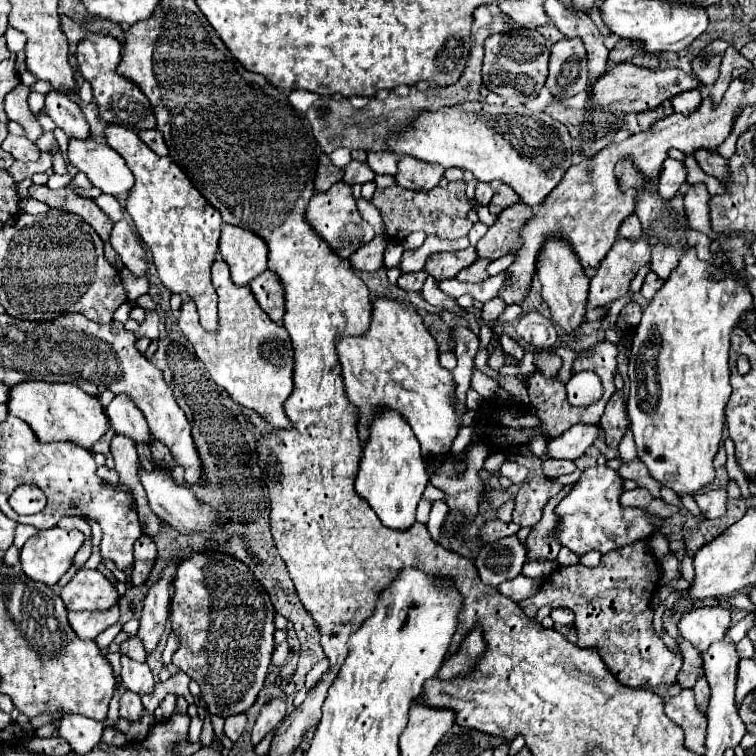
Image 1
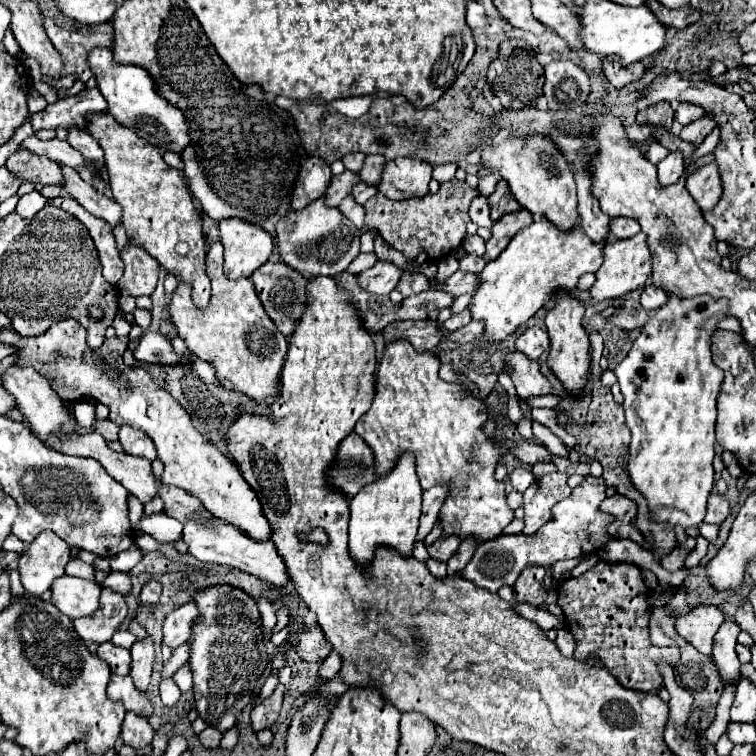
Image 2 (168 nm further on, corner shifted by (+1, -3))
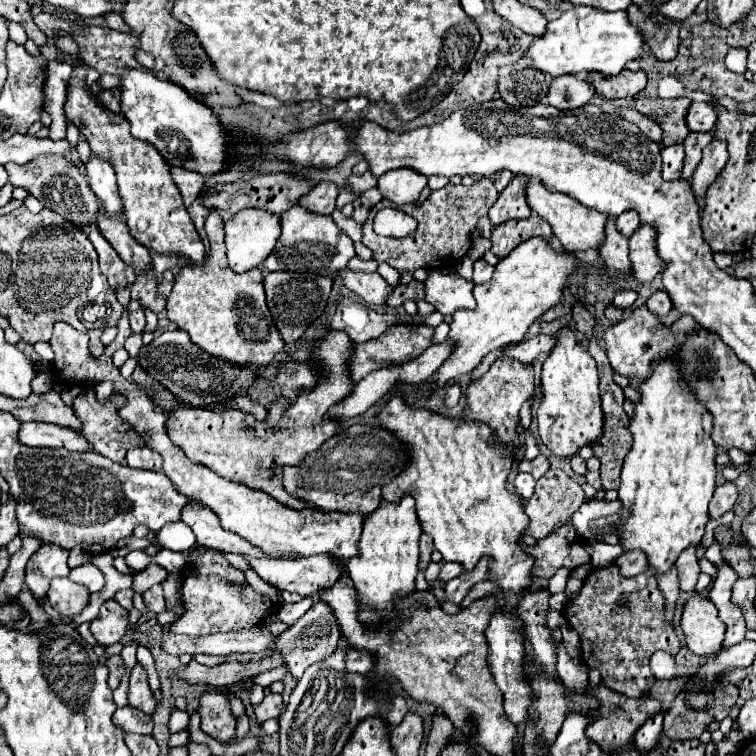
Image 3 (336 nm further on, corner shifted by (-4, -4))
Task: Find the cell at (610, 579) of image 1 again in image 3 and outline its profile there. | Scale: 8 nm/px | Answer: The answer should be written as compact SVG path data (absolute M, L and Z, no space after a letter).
M598 568L588 574L578 596L574 596L562 610L568 624L580 634L580 650L586 666L602 674L602 684L628 698L642 698L656 682L648 666L656 650L678 654L680 640L672 626L664 624L664 596L658 590L654 570L624 578L620 568Z

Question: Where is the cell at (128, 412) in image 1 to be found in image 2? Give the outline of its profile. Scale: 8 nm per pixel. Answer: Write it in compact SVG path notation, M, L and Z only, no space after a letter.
M121 427L119 443L121 443L121 447L123 447L123 451L127 455L145 457L149 461L155 461L157 459L155 445L151 445L151 439L145 433L139 433L139 431L131 429L131 427Z

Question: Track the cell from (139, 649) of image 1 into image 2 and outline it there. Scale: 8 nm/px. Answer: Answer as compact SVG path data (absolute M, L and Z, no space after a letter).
M101 643L99 649L95 651L95 655L103 661L107 661L111 665L111 671L115 675L129 675L129 665L131 665L131 655L127 649L117 647L113 643Z

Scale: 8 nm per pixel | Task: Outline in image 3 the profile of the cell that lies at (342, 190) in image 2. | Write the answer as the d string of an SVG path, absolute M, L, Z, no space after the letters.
M318 182L298 204L316 214L332 214L336 210L336 196L340 188L334 182Z

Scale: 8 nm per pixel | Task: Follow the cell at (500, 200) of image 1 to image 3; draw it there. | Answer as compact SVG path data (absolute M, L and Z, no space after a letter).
M514 176L512 182L500 192L496 204L490 208L488 218L492 220L494 226L512 220L512 218L528 218L530 216L530 206L526 204L526 196L524 196L524 186L526 186L528 178L526 176Z

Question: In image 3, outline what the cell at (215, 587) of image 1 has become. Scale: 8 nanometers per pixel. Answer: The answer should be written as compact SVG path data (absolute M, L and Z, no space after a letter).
M204 690L200 696L198 714L202 716L200 728L220 740L222 744L228 744L234 738L236 730L236 718L230 710L230 696L234 690Z

